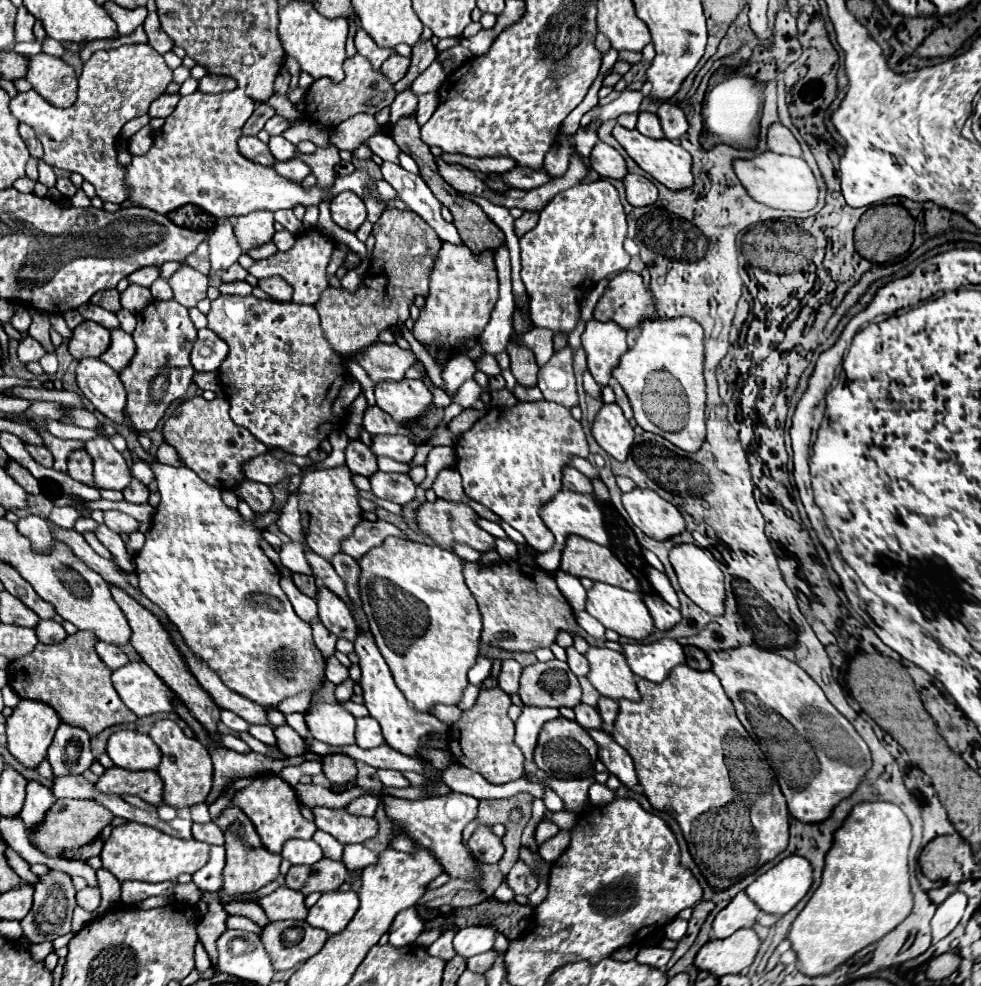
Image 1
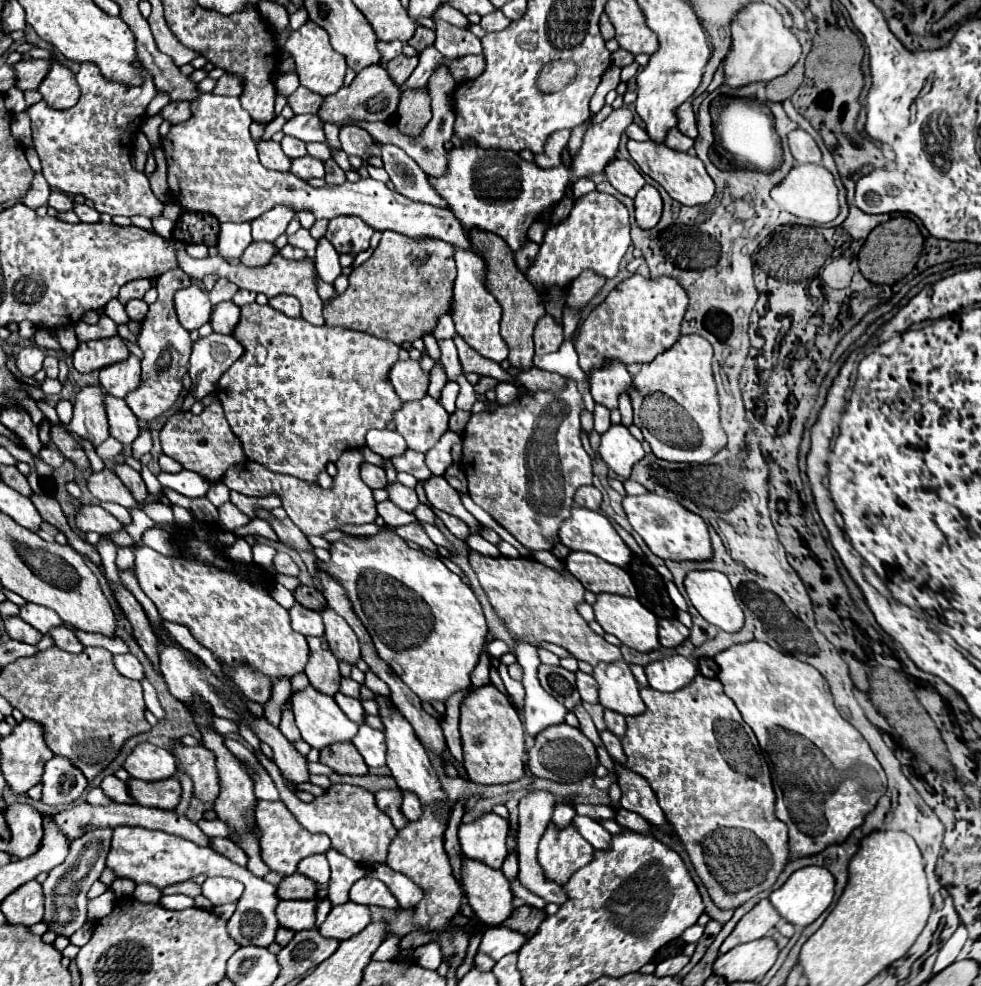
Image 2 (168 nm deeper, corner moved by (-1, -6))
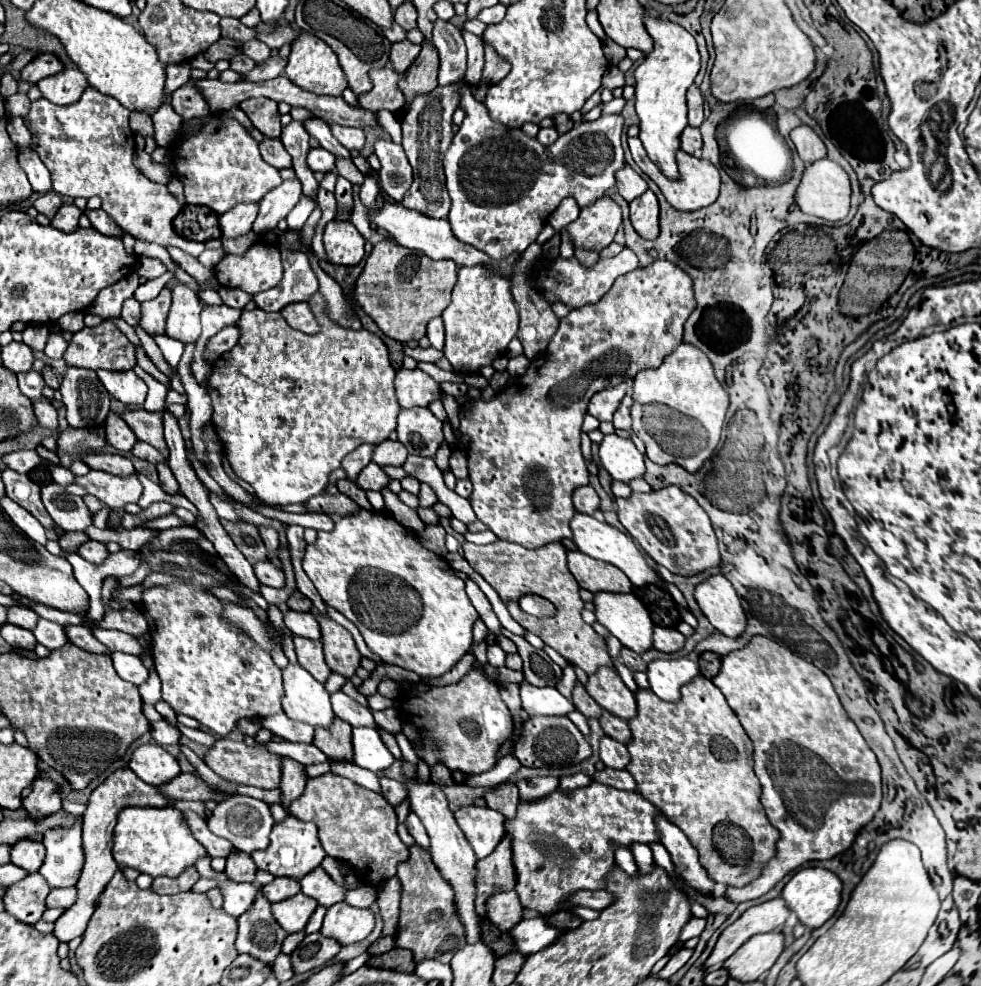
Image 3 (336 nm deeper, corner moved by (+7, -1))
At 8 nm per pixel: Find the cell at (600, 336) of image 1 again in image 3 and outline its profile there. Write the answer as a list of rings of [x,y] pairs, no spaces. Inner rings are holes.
[[[621,384],[613,390],[603,390],[603,392],[597,392],[591,402],[589,402],[589,414],[595,416],[599,422],[611,422],[613,420],[613,414],[615,410],[619,408],[623,396],[627,392],[627,386]]]

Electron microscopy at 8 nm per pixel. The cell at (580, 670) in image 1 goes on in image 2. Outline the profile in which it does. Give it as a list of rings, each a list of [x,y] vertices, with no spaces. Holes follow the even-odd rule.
[[[577,671],[575,677],[577,677],[577,689],[581,693],[581,699],[587,703],[597,703],[597,681],[593,679],[593,675]]]

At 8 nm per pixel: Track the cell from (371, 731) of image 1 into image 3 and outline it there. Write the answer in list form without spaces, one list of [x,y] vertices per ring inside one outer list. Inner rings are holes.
[[[353,728],[353,762],[375,774],[387,770],[395,758],[383,744],[377,728]]]

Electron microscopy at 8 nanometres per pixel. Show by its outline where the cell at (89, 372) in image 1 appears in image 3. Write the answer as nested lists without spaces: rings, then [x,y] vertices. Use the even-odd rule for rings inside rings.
[[[111,412],[111,414],[107,416],[107,420],[105,420],[105,428],[107,428],[107,430],[105,430],[105,432],[107,432],[107,442],[109,442],[113,448],[117,448],[117,450],[121,450],[121,452],[131,452],[131,450],[133,450],[137,438],[135,438],[133,430],[129,430],[129,426],[121,420],[119,414]]]

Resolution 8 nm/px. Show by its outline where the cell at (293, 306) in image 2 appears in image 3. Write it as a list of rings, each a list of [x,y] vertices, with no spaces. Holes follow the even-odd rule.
[[[297,302],[293,306],[285,306],[285,310],[281,314],[283,314],[283,318],[287,320],[287,324],[293,330],[299,330],[303,334],[319,334],[321,332],[319,322],[317,322],[311,306],[305,304],[305,302]]]

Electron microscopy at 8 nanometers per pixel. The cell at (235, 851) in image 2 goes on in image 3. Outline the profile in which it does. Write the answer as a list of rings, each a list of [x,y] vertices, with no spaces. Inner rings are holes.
[[[237,852],[235,858],[227,860],[225,874],[233,882],[255,882],[255,872],[257,872],[255,862],[247,854],[239,854]]]

